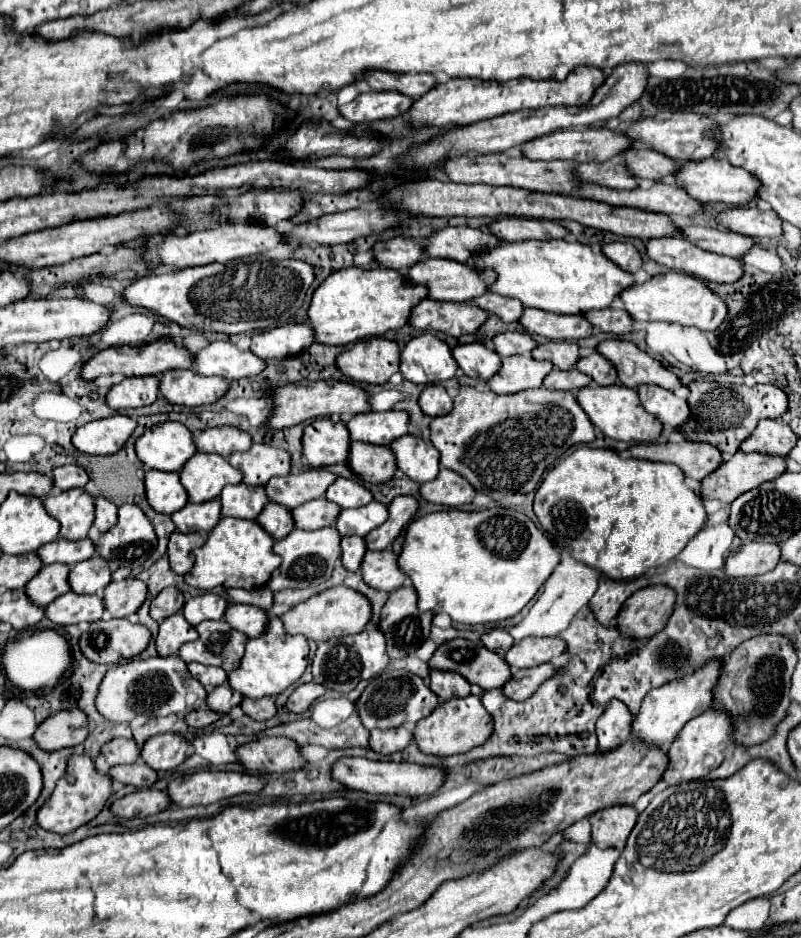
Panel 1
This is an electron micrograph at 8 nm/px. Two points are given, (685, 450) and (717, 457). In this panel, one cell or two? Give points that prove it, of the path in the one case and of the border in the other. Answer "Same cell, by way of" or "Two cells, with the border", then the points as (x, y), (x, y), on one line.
Same cell, by way of (716, 456)

